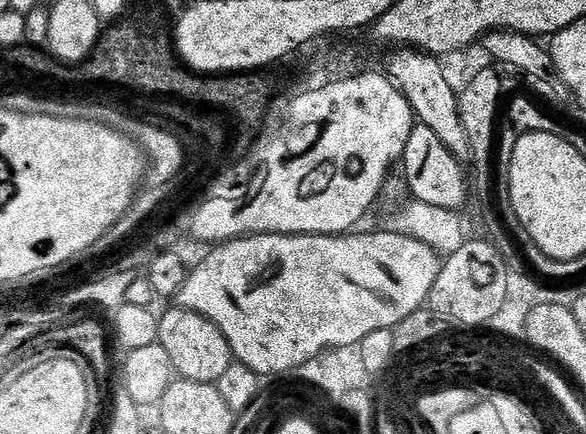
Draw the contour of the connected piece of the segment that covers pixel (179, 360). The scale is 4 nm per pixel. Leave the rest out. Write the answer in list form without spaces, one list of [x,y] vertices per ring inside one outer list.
[[[180,307],[172,308],[165,314],[160,314],[157,323],[157,344],[166,349],[173,364],[174,374],[183,381],[208,385],[216,383],[235,361],[227,339],[221,334],[219,327],[215,327],[215,323],[211,323],[203,315]]]

